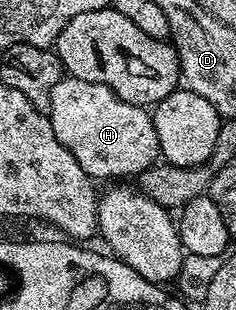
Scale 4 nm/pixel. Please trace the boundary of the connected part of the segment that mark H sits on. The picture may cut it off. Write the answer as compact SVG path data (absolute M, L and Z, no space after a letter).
M62 77L51 92L47 113L59 144L79 160L79 168L94 180L132 179L158 161L157 133L150 111L117 98L115 92L103 84Z

